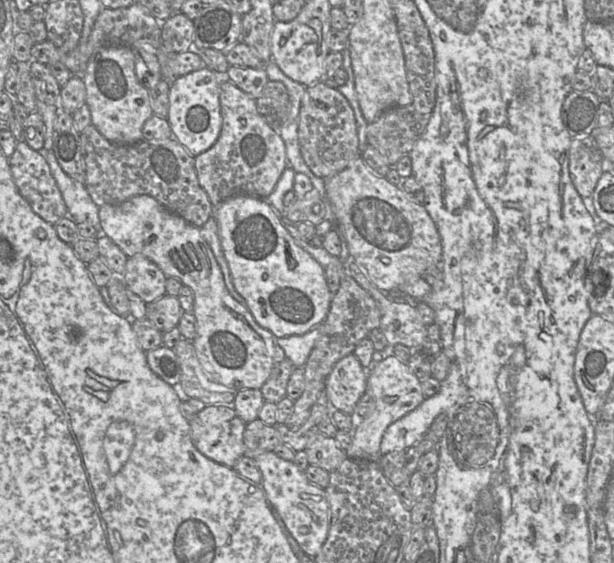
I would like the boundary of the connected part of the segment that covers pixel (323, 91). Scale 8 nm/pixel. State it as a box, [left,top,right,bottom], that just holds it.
[298,81,361,179]

